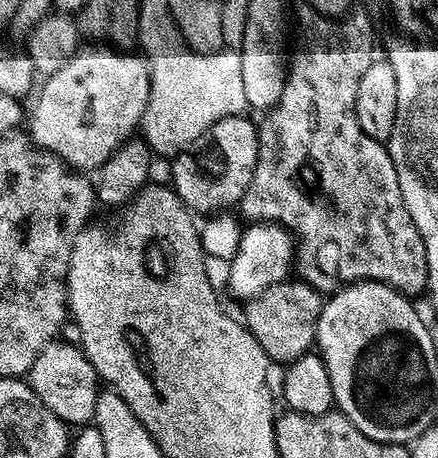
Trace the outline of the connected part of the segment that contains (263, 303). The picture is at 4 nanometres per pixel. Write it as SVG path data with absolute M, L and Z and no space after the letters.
M305 281L279 282L266 290L262 298L252 298L246 303L245 325L257 340L257 344L265 348L267 357L272 363L290 364L315 346L317 322L323 311L324 301L324 295Z

